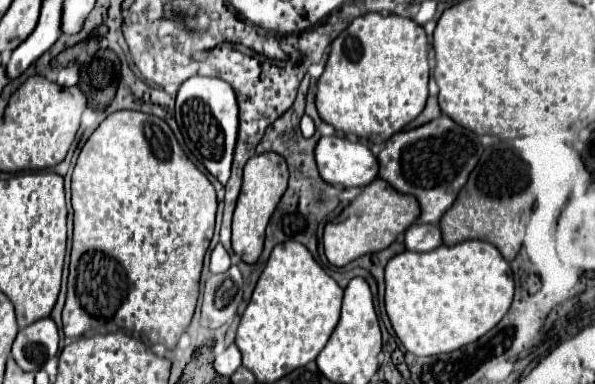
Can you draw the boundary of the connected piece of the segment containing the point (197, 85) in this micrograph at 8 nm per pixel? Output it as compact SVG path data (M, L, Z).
M192 76L176 96L176 122L180 126L188 150L206 166L206 170L222 184L230 178L234 146L238 138L238 100L232 86L220 78Z

